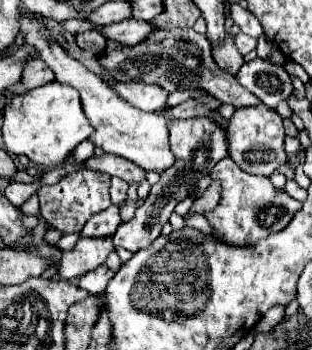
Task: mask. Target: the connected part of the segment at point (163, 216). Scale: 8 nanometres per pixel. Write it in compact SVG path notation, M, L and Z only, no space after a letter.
M209 117L171 121L169 123L169 145L171 145L171 153L175 155L175 165L161 173L159 183L151 187L143 205L135 211L135 217L127 223L121 223L117 233L113 235L113 243L127 247L131 253L149 247L149 243L161 235L161 227L169 221L175 205L183 201L193 189L193 185L209 173L209 167L213 167L213 163L217 163L221 157L229 153L225 133Z

